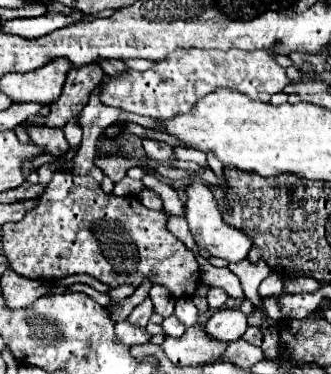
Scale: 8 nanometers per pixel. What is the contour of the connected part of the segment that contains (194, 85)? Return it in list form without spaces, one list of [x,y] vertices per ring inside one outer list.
[[[188,49],[188,51],[176,51],[174,55],[156,63],[152,69],[144,73],[126,71],[124,75],[110,77],[100,93],[100,101],[104,105],[120,107],[136,115],[168,119],[178,113],[188,113],[190,107],[200,97],[214,91],[216,87],[228,87],[248,97],[264,97],[264,101],[270,101],[272,93],[280,93],[288,83],[290,79],[286,77],[284,69],[276,65],[272,55],[268,55],[266,51]]]

